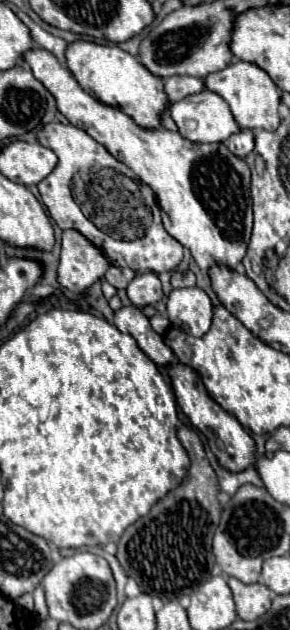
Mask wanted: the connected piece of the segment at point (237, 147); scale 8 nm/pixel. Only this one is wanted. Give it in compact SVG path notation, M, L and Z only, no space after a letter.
M241 128L241 132L233 134L233 136L227 140L227 146L229 146L229 150L233 150L233 154L237 154L239 158L245 158L245 156L253 150L253 146L255 146L253 132Z

